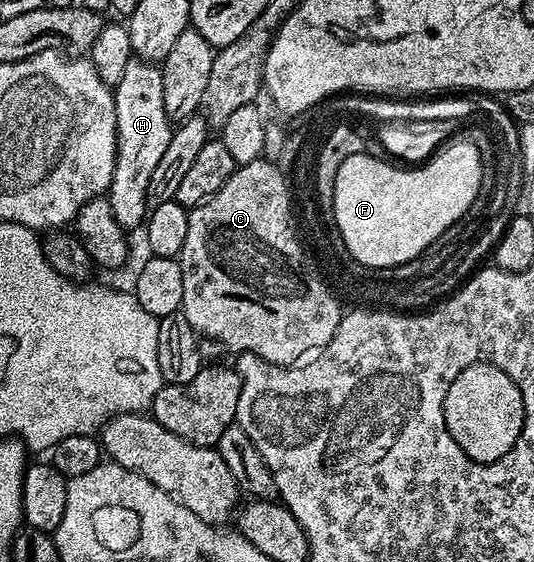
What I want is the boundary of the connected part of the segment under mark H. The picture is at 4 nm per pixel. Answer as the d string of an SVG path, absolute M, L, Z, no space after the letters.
M132 58L120 82L113 85L114 105L116 106L116 130L118 149L116 150L116 170L112 172L112 182L108 199L116 222L127 230L141 229L148 215L148 182L168 142L174 128L164 108L164 78L157 63Z

